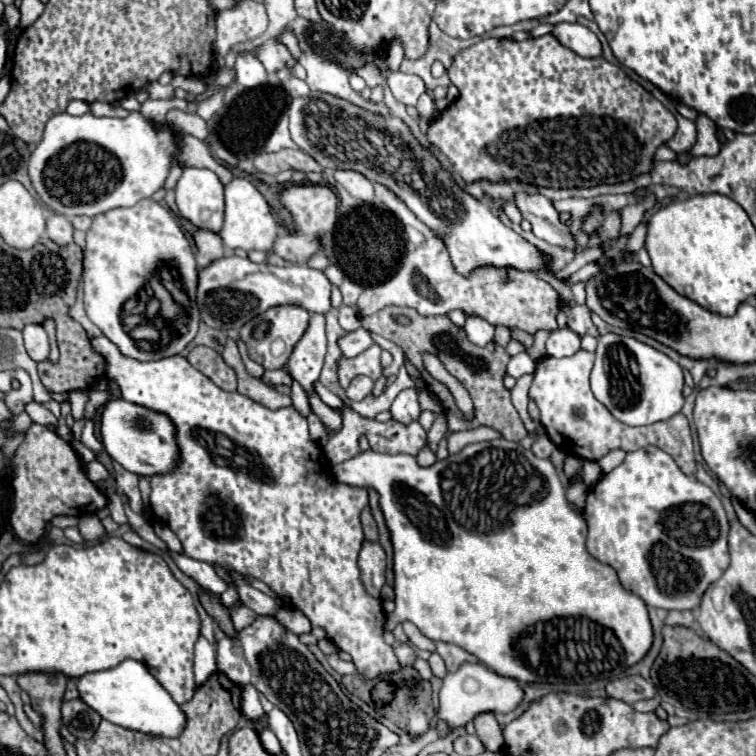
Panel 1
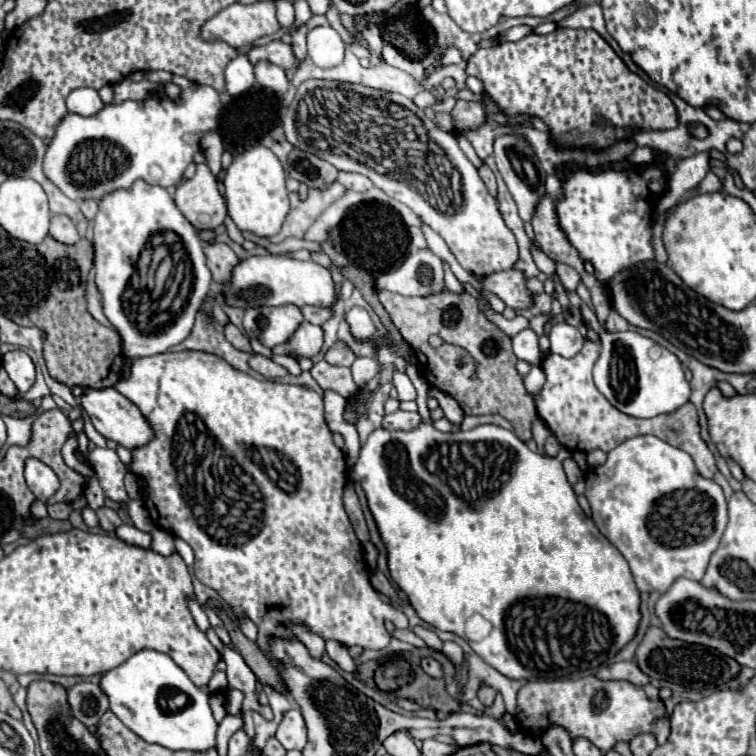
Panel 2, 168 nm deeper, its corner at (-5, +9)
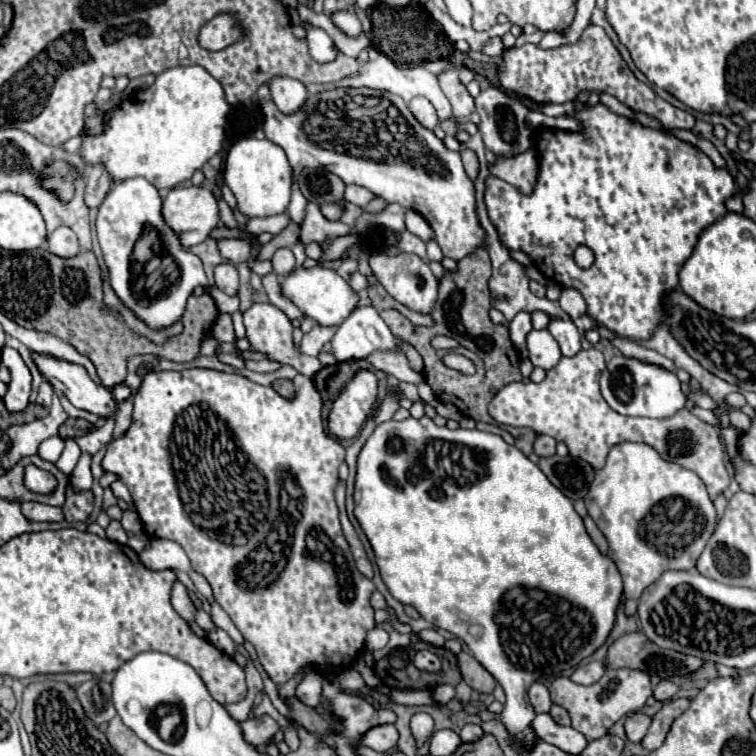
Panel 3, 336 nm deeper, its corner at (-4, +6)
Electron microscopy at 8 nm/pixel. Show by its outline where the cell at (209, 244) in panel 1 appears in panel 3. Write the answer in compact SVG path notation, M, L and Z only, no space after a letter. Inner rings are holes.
M230 263L218 265L214 271L214 277L216 277L216 287L220 291L224 291L226 295L238 293L238 271Z

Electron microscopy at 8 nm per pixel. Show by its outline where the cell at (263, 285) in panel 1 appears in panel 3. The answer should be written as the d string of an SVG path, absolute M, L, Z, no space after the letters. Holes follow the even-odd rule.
M314 265L310 269L298 267L288 277L280 281L282 293L308 317L312 317L318 325L332 327L344 323L344 319L358 307L358 293L348 285L346 279L342 279L334 269L324 265Z

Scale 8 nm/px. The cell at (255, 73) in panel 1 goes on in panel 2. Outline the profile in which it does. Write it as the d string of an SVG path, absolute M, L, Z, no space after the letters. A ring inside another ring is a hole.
M261 60L261 64L255 64L255 80L277 94L283 94L291 82L285 76L283 68L277 68L277 64L269 64L269 60Z

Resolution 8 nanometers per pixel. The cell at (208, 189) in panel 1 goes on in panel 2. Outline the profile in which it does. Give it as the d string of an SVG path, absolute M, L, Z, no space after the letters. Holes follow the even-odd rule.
M197 164L197 172L191 180L183 180L175 192L175 204L181 214L197 230L215 230L227 218L227 206L219 192L217 180L207 164Z

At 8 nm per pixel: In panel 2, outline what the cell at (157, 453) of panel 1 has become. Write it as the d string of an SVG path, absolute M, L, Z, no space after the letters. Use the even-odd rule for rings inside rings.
M101 388L101 390L89 390L87 394L81 396L81 404L85 408L85 412L89 414L95 430L105 436L107 440L117 442L119 446L125 446L129 450L137 450L145 444L149 444L149 440L153 440L155 432L151 428L151 424L145 420L145 416L139 412L139 408L127 400L125 396L121 396L115 388Z

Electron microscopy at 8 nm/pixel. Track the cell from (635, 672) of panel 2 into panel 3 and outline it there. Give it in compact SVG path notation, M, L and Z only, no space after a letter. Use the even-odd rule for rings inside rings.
M592 661L592 663L588 663L588 665L578 667L578 669L570 675L570 679L572 679L574 683L580 683L580 685L592 685L592 683L598 681L602 675L604 675L604 663L602 663L602 661Z

